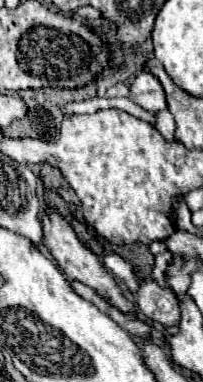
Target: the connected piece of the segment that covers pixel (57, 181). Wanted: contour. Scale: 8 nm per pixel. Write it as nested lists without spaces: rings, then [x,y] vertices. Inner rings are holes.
[[[51,164],[41,166],[41,180],[43,180],[45,188],[49,188],[49,190],[61,190],[65,184],[63,174],[57,168],[53,168]]]

